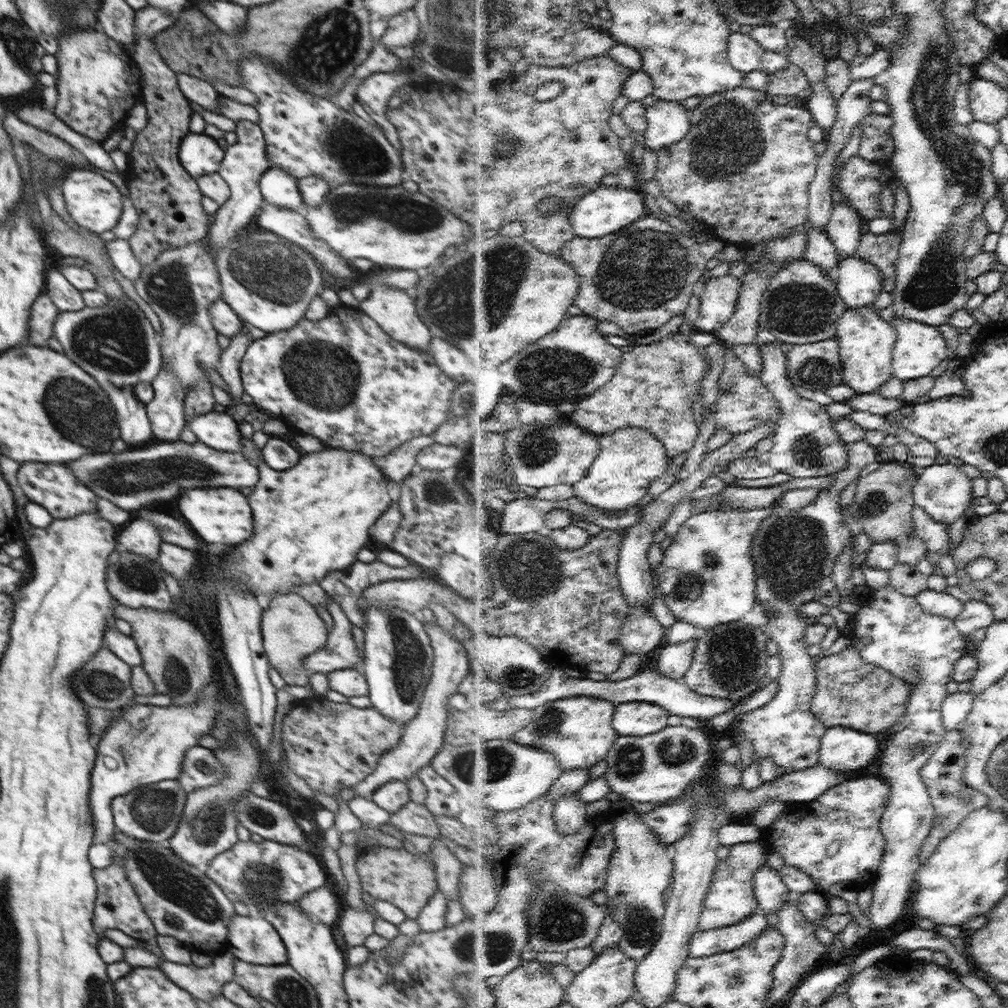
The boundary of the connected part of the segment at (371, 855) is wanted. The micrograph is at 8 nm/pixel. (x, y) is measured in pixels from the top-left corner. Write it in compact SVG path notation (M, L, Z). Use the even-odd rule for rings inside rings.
M376 847L372 851L358 854L355 862L361 886L376 900L386 900L397 906L407 918L416 919L424 905L436 894L438 882L432 853L416 855L404 849ZM398 856L398 860L396 860ZM394 858L394 860L390 860Z

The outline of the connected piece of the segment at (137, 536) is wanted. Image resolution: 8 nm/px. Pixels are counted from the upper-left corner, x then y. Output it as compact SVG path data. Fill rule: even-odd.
M146 516L137 517L121 527L117 542L121 549L155 561L163 544L159 529Z

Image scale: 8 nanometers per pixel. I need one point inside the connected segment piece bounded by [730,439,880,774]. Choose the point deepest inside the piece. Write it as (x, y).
(795, 551)

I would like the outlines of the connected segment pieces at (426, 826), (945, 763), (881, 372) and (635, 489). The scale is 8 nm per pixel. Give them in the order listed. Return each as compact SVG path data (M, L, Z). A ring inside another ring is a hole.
M408 801L398 812L390 816L389 826L402 833L438 837L440 830L433 815L425 805Z
M958 729L950 730L936 752L928 758L926 764L921 768L921 778L926 784L926 788L933 806L936 808L936 820L933 821L933 830L929 833L928 840L924 842L921 850L921 864L928 861L928 857L934 856L938 850L938 845L942 840L950 836L970 813L988 805L988 797L984 793L974 792L965 784L965 767L968 765L968 750L970 741Z
M866 305L860 309L848 309L838 321L837 336L840 337L842 361L845 362L845 382L858 394L872 394L881 392L882 385L886 385L894 377L894 350L898 342L898 329L896 325L882 318L880 309L874 305Z
M640 427L616 429L614 433L600 434L601 456L584 480L575 485L575 492L589 504L594 504L607 513L624 513L636 507L638 502L648 496L654 482L670 472L674 460L668 454L666 443L652 431Z

